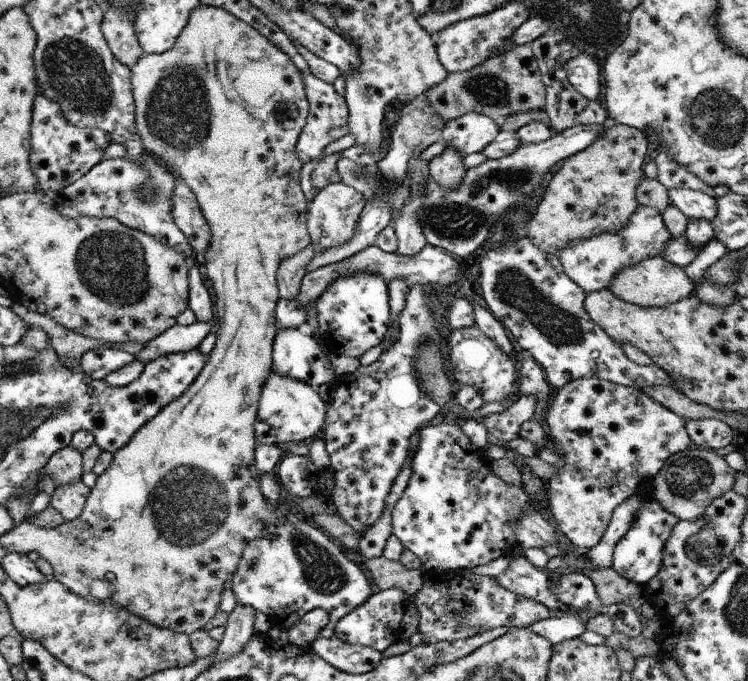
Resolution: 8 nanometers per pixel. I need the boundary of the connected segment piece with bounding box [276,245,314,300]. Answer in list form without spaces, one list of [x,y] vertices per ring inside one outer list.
[[[308,245],[304,250],[282,260],[276,276],[278,277],[279,298],[286,300],[296,300],[298,292],[300,292],[300,282],[306,274],[306,266],[310,264],[310,260],[314,256],[314,246]]]

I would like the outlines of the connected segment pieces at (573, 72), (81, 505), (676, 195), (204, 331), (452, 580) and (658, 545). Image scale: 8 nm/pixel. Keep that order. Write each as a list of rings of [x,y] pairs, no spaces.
[[[586,54],[576,55],[576,58],[566,62],[566,70],[570,84],[581,96],[592,102],[597,101],[602,92],[602,82],[596,61]]]
[[[82,482],[64,484],[54,489],[50,500],[51,505],[63,516],[66,521],[77,519],[85,510],[86,500],[89,499],[91,488]]]
[[[672,188],[668,190],[668,196],[671,204],[674,204],[690,220],[712,222],[718,214],[716,197],[705,192],[687,188]]]
[[[194,322],[190,326],[174,325],[163,332],[160,336],[153,338],[142,348],[135,359],[140,360],[144,366],[148,362],[154,362],[164,354],[178,354],[178,352],[190,352],[196,350],[200,343],[210,332],[209,322]]]
[[[429,570],[423,579],[424,584],[414,596],[413,603],[418,609],[418,631],[430,643],[466,640],[479,632],[504,626],[527,629],[550,617],[550,610],[542,603],[517,596],[486,574],[476,574],[471,570]]]
[[[651,481],[643,482],[641,488],[637,489],[631,497],[634,498],[636,494],[640,496],[642,506],[640,506],[640,510],[636,514],[636,520],[630,526],[630,530],[614,546],[612,570],[618,572],[622,578],[641,585],[650,582],[658,574],[660,564],[662,564],[662,550],[664,550],[668,538],[672,536],[674,526],[680,520],[674,514],[666,512],[660,506],[660,502],[654,498],[651,492]]]

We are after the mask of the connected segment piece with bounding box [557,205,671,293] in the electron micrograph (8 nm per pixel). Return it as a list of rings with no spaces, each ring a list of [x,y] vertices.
[[[638,205],[634,214],[628,218],[628,224],[616,232],[604,232],[600,236],[592,236],[588,240],[572,240],[566,248],[558,252],[558,260],[564,272],[584,292],[596,292],[607,288],[610,280],[624,268],[634,266],[642,260],[664,254],[666,244],[670,242],[671,234],[664,224],[662,213],[657,209]]]

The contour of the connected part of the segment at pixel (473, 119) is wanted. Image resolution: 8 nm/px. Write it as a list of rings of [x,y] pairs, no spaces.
[[[471,112],[460,118],[449,120],[442,130],[440,142],[444,146],[458,150],[460,156],[468,156],[472,152],[481,152],[500,132],[500,125],[495,120]]]

